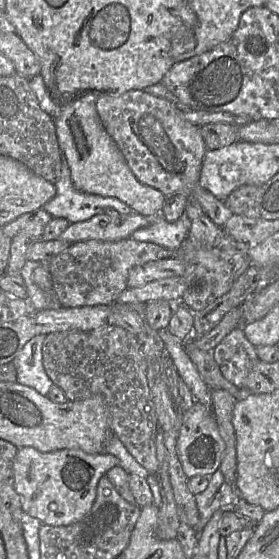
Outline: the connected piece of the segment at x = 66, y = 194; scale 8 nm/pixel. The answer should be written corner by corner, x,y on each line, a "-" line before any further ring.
66,160
62,161
62,170
56,182
56,194
43,208
53,218
64,218
72,223
86,221
93,216
104,213
107,208
115,209
127,216
132,209
115,197
102,197
78,190
72,182

